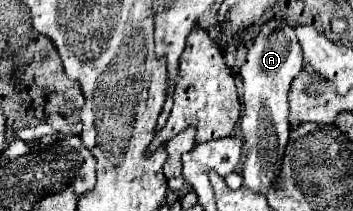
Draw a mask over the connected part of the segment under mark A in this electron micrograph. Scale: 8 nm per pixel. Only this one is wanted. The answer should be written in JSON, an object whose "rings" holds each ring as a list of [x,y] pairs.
{"rings":[[[269,20],[257,32],[253,46],[247,52],[247,60],[241,66],[243,78],[243,114],[241,114],[241,132],[245,136],[245,160],[243,160],[243,186],[253,192],[267,194],[275,176],[279,174],[279,164],[287,146],[291,124],[287,120],[289,104],[287,92],[293,78],[303,68],[303,50],[299,40],[287,40],[289,26],[279,20]]]}

